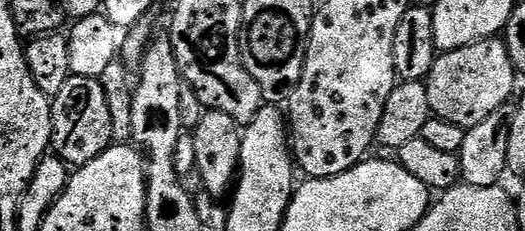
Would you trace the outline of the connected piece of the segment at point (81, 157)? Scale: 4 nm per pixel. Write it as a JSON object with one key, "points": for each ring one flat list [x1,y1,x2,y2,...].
{"points":[[70,77,68,84,56,95,50,104,52,136,50,144,53,153,66,163,77,168,96,160,113,143,112,117,108,99,101,81,97,78]]}

